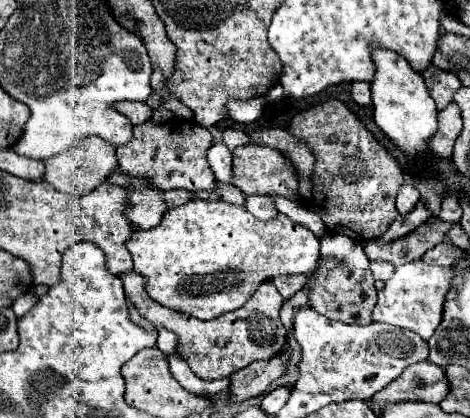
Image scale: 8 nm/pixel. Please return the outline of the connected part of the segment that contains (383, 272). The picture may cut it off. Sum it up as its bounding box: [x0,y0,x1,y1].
[371,262,395,282]

